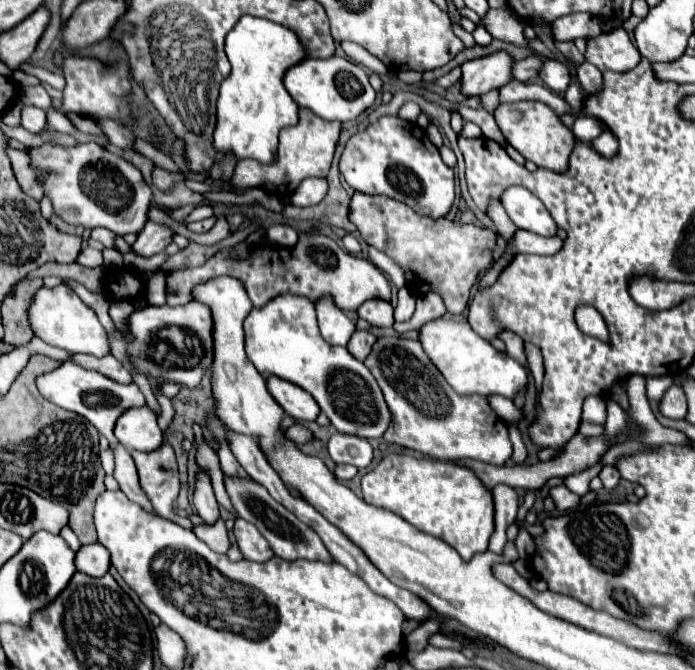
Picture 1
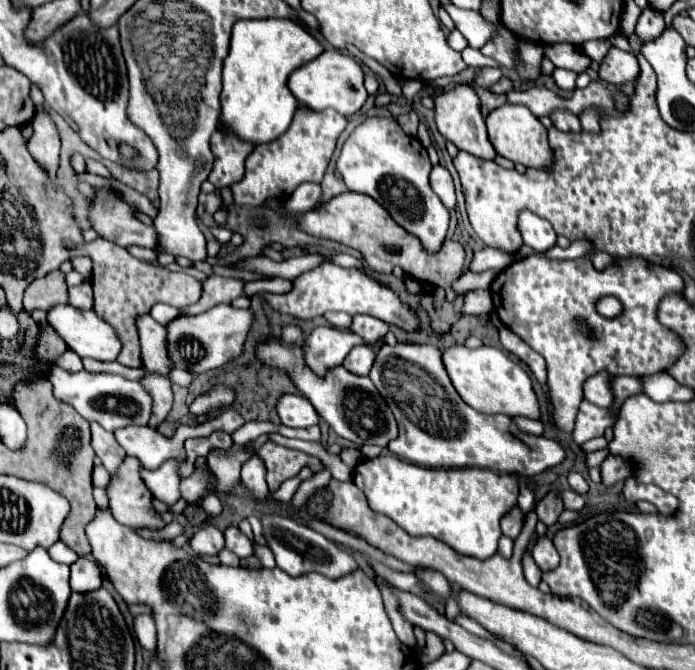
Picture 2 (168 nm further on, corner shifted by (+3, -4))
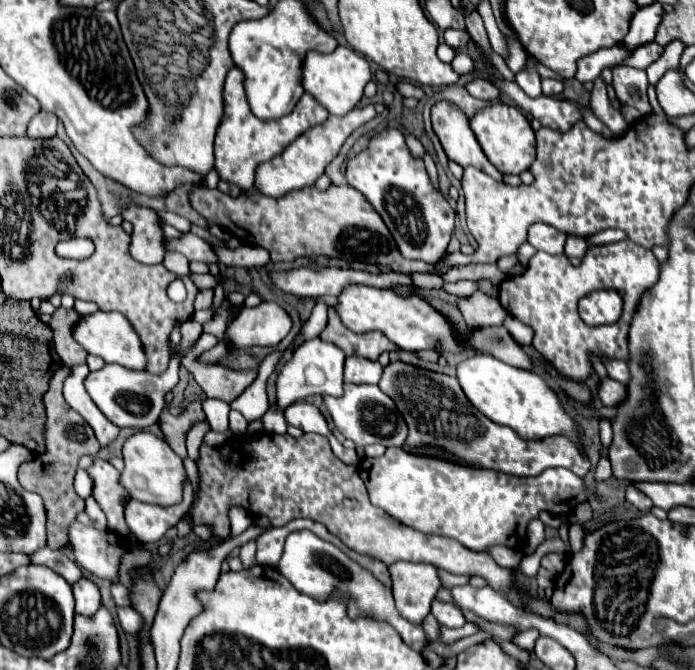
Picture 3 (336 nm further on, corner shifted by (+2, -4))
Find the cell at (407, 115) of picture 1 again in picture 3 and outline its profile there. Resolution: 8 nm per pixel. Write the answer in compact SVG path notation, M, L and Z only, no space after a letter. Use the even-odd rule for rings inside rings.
M365 105L365 107L355 107L351 109L347 115L343 117L329 117L325 123L305 131L303 135L299 135L281 155L277 155L275 159L267 161L265 165L261 165L257 169L255 175L255 187L269 197L281 197L289 191L295 189L303 189L303 187L311 187L315 185L315 181L323 175L325 167L331 163L331 159L335 159L335 155L339 153L341 145L345 143L345 139L359 129L361 125L369 123L375 117L375 109L373 105Z

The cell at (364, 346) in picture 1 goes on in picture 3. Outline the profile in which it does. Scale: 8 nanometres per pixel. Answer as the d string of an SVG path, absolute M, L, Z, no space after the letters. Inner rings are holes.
M347 357L345 361L345 381L347 383L379 383L383 375L383 367L379 361L371 363L367 359L355 359Z

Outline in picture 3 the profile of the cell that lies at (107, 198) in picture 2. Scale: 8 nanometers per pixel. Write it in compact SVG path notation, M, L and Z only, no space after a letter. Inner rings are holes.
M183 233L181 239L167 239L165 247L169 251L179 251L183 253L189 261L201 261L201 263L219 263L213 247L205 243L201 237L193 233Z

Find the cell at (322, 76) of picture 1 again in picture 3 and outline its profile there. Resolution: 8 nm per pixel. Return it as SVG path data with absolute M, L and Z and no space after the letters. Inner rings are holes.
M339 45L333 53L327 55L309 51L303 63L303 87L319 103L323 103L329 115L345 115L347 111L351 111L351 107L355 107L363 97L363 87L371 81L371 75L373 73L367 59L345 45Z

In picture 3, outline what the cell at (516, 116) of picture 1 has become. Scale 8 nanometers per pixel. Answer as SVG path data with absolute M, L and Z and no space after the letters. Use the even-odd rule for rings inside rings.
M505 103L487 105L469 119L469 127L475 133L479 145L483 147L485 157L499 169L499 173L521 175L535 161L535 133L517 107Z

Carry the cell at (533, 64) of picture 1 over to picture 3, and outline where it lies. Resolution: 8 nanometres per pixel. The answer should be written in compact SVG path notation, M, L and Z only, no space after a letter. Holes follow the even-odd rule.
M473 79L465 85L465 89L469 91L469 95L477 97L477 99L483 99L483 101L495 101L499 97L499 89L489 83L489 81L483 81L483 79Z

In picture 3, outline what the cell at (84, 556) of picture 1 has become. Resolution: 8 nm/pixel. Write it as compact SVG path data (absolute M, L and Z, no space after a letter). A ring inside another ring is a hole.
M83 577L73 585L73 593L75 593L75 613L91 619L101 607L101 595L97 585Z

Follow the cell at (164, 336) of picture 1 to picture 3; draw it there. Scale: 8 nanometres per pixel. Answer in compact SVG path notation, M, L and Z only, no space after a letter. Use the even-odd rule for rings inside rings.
M263 301L253 309L243 307L237 319L227 327L225 337L233 343L233 349L253 345L275 347L291 331L291 325L293 321L281 305Z

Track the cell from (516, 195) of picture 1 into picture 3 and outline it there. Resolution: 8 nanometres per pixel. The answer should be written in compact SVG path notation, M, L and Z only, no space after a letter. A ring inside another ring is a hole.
M535 223L529 229L529 243L537 251L545 251L549 255L561 255L565 249L565 239L567 239L565 233L557 231L551 225L545 225L545 223L539 223L539 225Z

